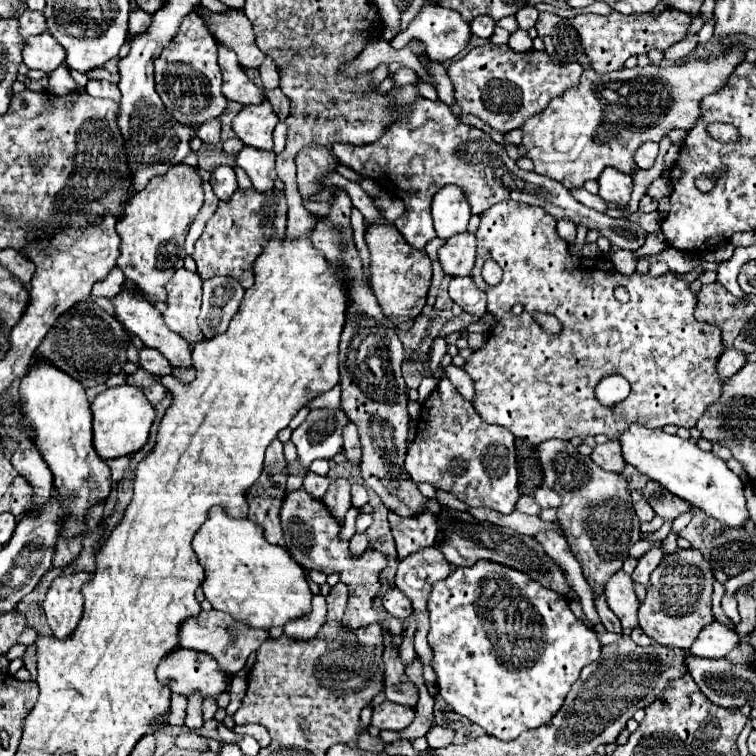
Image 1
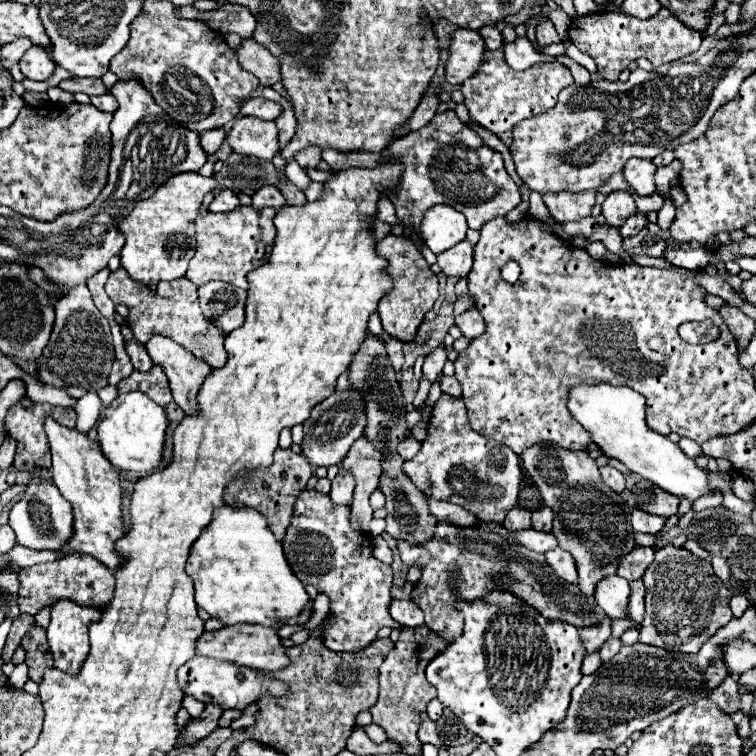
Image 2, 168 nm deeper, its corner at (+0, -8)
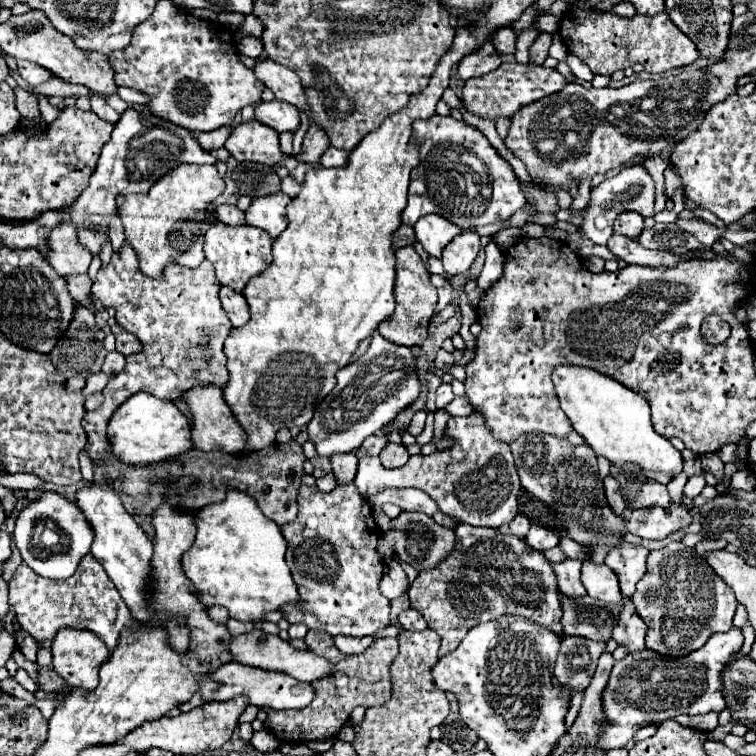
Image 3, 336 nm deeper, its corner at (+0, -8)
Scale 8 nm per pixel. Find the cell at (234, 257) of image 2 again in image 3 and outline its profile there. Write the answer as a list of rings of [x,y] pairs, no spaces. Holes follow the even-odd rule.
[[[218,222],[206,232],[204,254],[206,254],[206,260],[210,260],[214,264],[218,282],[222,286],[230,286],[236,292],[242,292],[252,276],[264,272],[270,266],[270,262],[272,262],[272,242],[274,242],[272,236],[262,228],[254,228],[254,226],[248,226],[248,224],[230,226],[230,224]]]

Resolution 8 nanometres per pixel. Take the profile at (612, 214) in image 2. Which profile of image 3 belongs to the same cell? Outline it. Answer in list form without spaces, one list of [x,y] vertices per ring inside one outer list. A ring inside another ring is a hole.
[[[622,212],[614,222],[614,232],[624,236],[638,236],[644,230],[644,218],[638,216],[638,212]]]

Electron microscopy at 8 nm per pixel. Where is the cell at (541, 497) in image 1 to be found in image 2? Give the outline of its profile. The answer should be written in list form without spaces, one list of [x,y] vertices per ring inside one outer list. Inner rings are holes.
[[[540,508],[532,514],[532,528],[540,530],[540,532],[550,532],[552,530],[552,518],[554,514],[550,512],[550,508]]]

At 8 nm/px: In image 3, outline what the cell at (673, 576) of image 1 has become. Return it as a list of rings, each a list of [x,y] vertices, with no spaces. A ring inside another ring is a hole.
[[[682,542],[650,552],[648,570],[632,594],[636,612],[646,622],[646,648],[664,656],[686,656],[706,644],[710,634],[726,632],[736,612],[736,596],[710,564]],[[718,598],[718,602],[716,602]],[[718,608],[718,622],[716,622]]]

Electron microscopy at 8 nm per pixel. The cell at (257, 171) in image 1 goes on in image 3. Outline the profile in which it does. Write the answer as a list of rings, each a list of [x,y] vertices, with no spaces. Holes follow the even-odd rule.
[[[282,192],[254,198],[250,208],[246,210],[246,224],[264,228],[270,232],[272,238],[276,238],[288,224],[286,220],[286,206],[290,198]]]

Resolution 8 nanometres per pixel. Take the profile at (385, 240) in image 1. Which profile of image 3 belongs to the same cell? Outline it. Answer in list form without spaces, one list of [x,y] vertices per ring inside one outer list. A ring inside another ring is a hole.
[[[404,246],[394,250],[396,254],[396,288],[394,288],[394,296],[396,296],[396,314],[382,320],[382,324],[378,326],[378,332],[394,342],[394,344],[402,344],[402,346],[420,346],[426,336],[428,336],[428,322],[432,318],[432,314],[436,312],[436,286],[430,282],[430,272],[426,270],[422,258],[418,256],[418,252],[414,250],[414,246]]]

